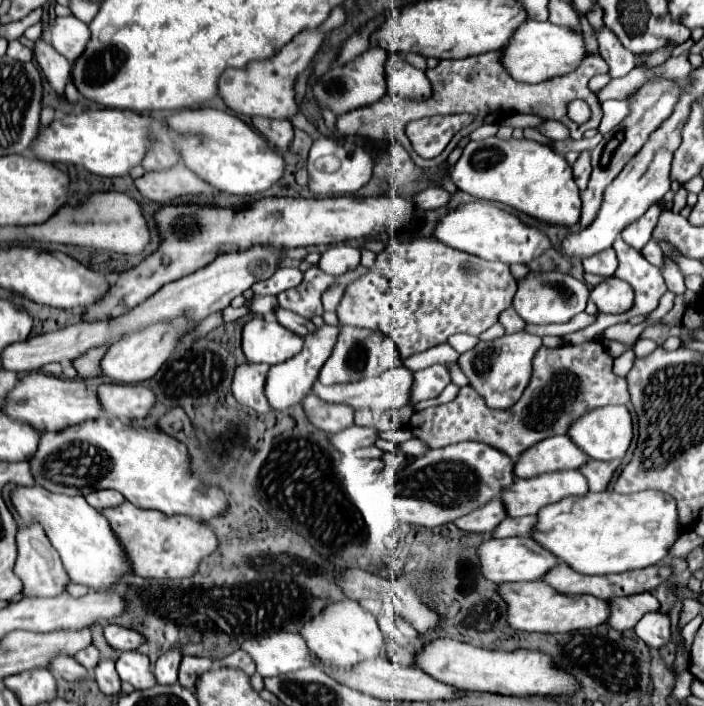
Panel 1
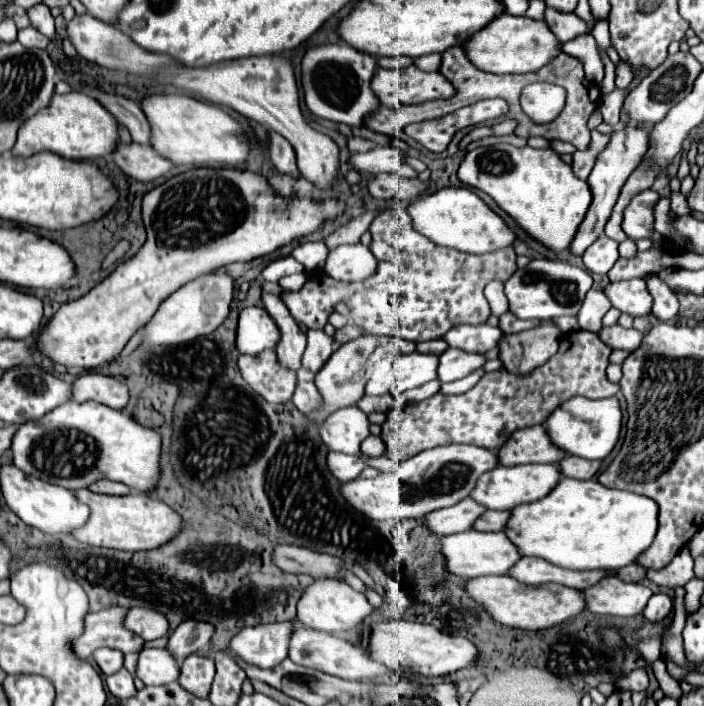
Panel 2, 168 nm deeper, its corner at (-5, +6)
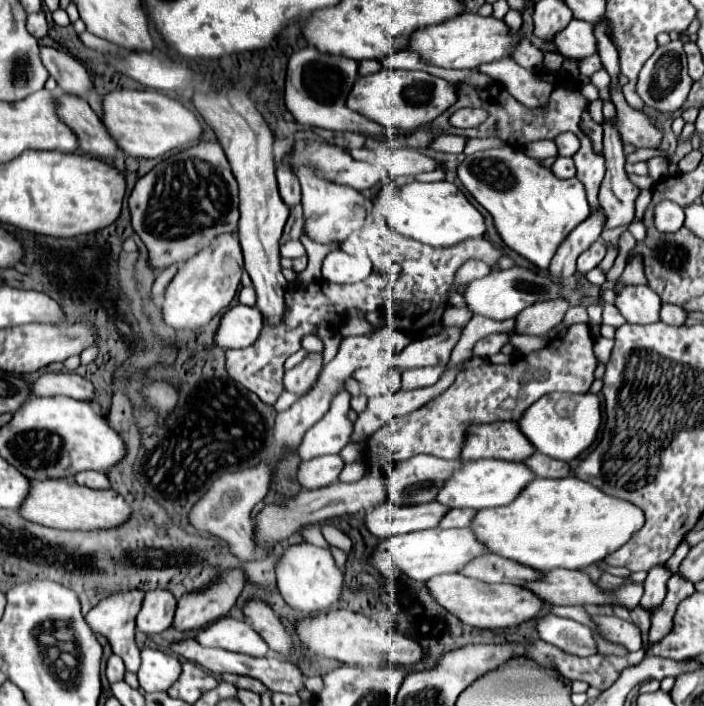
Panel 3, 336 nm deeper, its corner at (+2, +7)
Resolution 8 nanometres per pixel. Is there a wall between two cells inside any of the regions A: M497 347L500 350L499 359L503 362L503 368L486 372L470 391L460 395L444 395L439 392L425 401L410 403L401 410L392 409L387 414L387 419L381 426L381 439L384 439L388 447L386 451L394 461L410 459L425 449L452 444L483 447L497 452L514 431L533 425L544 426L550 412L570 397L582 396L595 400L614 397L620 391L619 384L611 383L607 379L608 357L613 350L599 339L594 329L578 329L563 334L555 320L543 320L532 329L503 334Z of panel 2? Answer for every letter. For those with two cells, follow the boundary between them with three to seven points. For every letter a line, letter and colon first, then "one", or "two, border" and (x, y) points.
A: two, border (563, 334), (559, 339), (557, 351), (530, 372), (519, 374), (503, 368)

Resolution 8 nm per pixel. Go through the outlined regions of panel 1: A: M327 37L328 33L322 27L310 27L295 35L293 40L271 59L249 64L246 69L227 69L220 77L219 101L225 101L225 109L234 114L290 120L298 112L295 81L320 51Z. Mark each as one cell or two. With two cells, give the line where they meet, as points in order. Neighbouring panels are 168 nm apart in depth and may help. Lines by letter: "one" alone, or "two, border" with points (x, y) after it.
A: one

